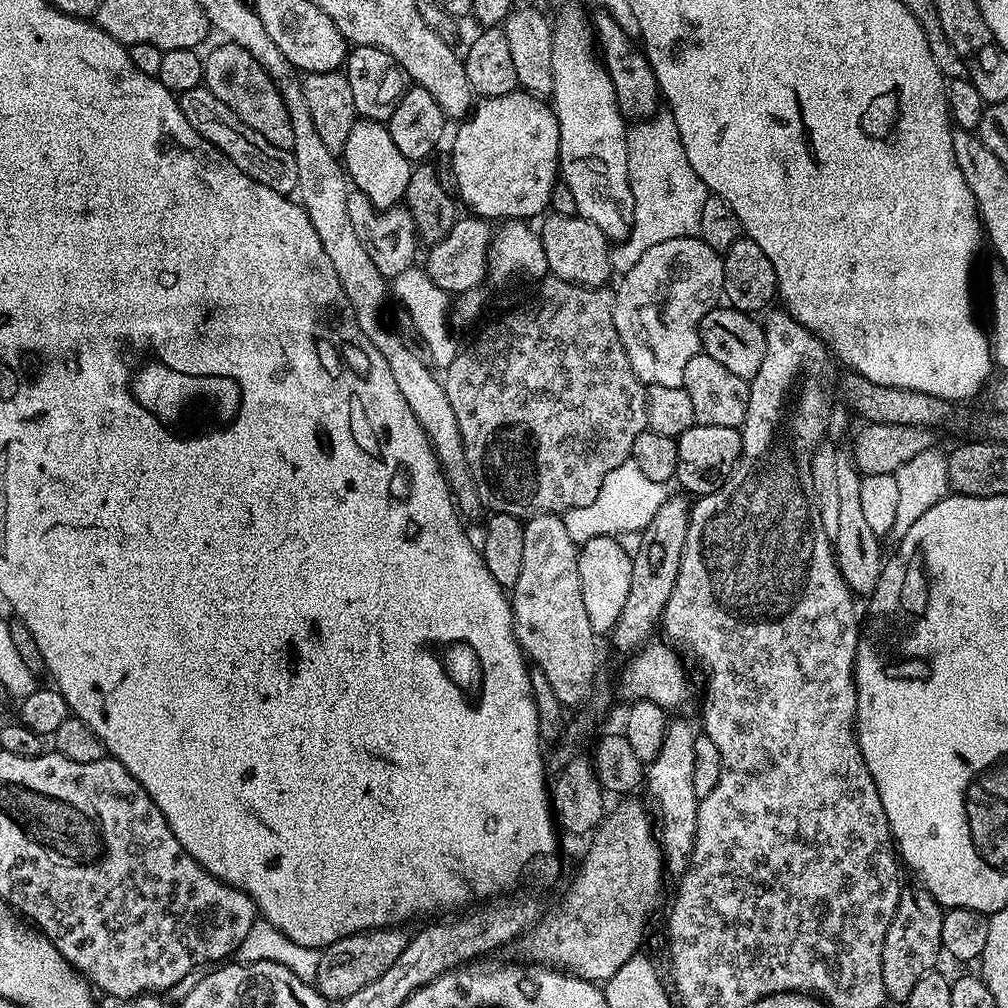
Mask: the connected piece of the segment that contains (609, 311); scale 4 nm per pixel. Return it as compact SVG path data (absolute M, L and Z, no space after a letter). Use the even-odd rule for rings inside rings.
M553 275L541 279L537 284L540 285L533 296L526 297L521 304L516 304L513 308L506 309L501 316L494 317L465 348L463 345L457 351L454 362L450 362L450 366L442 372L446 398L450 398L454 418L458 418L458 430L462 430L466 462L474 478L481 505L489 513L501 512L521 518L534 516L538 512L563 514L578 506L590 506L590 502L598 498L598 490L602 490L602 478L606 478L606 474L610 474L614 466L622 466L622 462L630 459L634 438L638 438L638 434L648 428L648 394L638 374L634 374L634 366L630 366L630 358L614 326L615 291L608 286L587 288L581 284L571 284Z

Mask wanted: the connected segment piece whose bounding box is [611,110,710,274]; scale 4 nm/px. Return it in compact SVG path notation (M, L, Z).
M667 110L657 111L655 116L639 121L629 131L628 181L634 194L634 222L626 239L611 249L612 271L616 274L634 270L638 258L642 258L650 246L658 246L658 242L696 236L702 222L702 206L710 195L702 178L694 174L678 126Z

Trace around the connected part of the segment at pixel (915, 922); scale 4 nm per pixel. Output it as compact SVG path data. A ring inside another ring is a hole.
M905 887L901 891L898 910L894 910L890 930L886 930L886 942L882 942L882 986L886 986L886 994L892 1002L907 1002L914 986L937 967L936 959L942 956L940 939L945 909L940 907L930 890L915 887Z

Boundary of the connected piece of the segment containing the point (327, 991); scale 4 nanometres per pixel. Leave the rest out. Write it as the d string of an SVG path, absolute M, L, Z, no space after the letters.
M393 926L391 928L371 928L369 932L355 932L349 936L338 938L338 942L323 949L318 962L318 974L314 986L329 1002L339 1002L350 998L357 990L362 990L374 978L382 978L394 962L398 962L398 954L406 950L410 939L407 927Z

